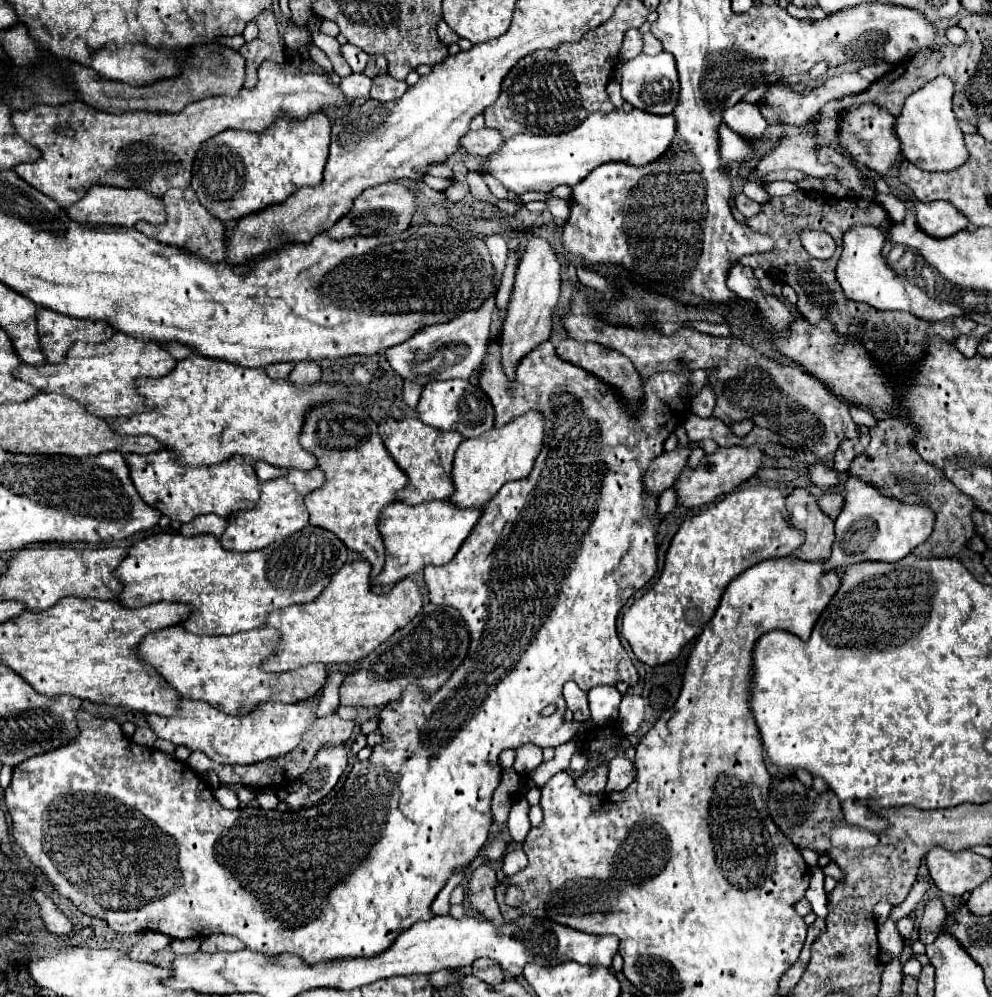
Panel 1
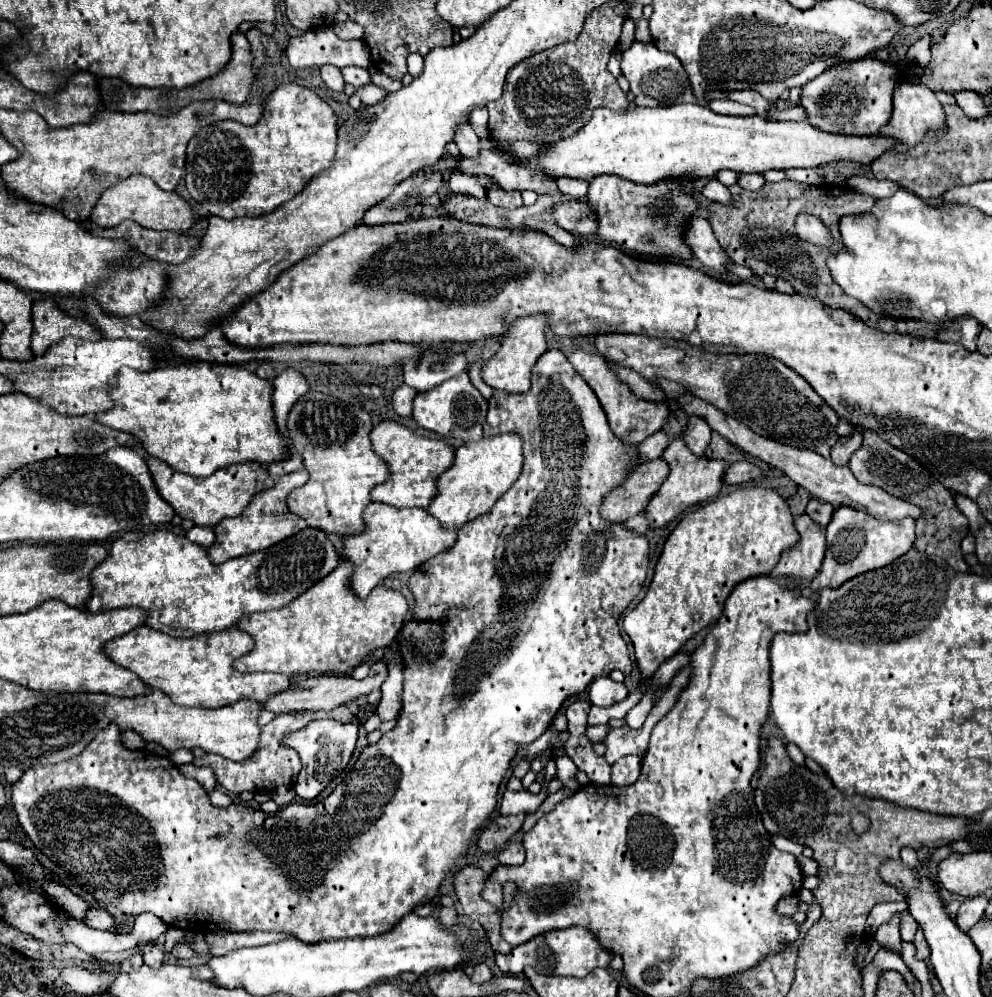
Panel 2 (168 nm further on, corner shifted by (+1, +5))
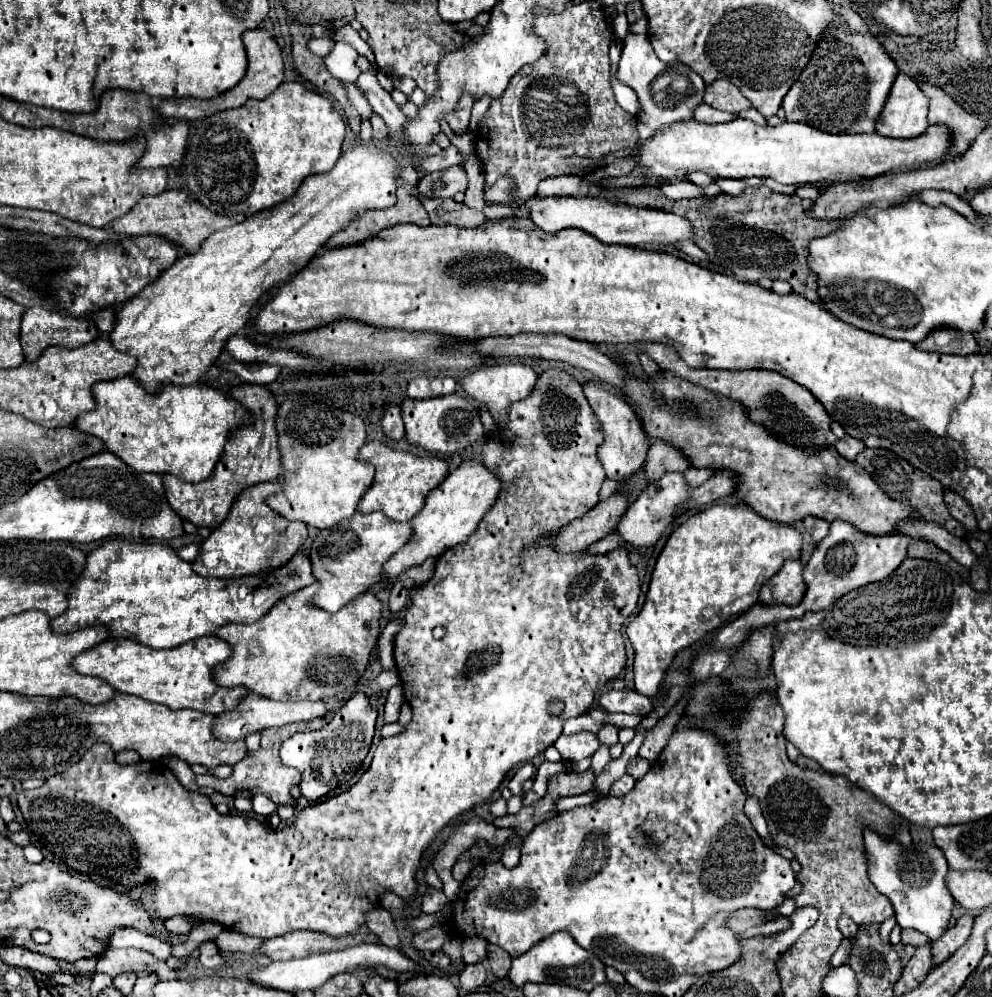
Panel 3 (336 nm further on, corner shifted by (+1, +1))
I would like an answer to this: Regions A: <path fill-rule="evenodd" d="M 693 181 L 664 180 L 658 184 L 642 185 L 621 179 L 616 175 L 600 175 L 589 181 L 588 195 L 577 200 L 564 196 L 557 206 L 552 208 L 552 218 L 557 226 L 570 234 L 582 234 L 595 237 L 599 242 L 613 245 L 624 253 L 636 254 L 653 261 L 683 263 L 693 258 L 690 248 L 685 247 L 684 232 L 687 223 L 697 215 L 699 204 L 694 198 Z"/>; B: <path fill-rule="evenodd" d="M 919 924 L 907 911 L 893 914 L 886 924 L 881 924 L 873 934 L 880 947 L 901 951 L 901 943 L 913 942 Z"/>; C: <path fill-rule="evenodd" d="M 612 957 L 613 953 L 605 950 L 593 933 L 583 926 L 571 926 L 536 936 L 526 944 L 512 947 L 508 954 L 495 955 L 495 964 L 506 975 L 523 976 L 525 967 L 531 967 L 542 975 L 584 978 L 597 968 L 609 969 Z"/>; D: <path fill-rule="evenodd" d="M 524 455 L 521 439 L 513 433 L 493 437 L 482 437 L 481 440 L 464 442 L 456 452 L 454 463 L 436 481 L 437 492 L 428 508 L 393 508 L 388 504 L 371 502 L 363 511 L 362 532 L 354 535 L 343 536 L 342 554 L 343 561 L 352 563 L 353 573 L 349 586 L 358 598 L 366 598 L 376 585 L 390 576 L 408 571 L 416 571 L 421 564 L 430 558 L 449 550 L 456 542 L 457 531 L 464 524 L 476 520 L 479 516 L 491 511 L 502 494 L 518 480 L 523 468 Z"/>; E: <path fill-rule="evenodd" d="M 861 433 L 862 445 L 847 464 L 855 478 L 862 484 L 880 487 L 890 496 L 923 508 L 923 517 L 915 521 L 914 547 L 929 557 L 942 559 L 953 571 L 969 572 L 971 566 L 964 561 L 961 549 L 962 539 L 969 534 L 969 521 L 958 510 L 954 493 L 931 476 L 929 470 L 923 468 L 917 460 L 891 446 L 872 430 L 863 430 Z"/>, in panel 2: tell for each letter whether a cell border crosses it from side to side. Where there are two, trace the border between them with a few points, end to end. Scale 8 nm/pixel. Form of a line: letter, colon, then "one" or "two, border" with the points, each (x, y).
A: two, border (585, 200), (590, 204), (596, 216), (598, 227), (595, 237)
B: two, border (901, 913), (898, 931), (899, 936), (903, 940)
C: one
D: two, border (425, 508), (442, 527), (457, 530)
E: one

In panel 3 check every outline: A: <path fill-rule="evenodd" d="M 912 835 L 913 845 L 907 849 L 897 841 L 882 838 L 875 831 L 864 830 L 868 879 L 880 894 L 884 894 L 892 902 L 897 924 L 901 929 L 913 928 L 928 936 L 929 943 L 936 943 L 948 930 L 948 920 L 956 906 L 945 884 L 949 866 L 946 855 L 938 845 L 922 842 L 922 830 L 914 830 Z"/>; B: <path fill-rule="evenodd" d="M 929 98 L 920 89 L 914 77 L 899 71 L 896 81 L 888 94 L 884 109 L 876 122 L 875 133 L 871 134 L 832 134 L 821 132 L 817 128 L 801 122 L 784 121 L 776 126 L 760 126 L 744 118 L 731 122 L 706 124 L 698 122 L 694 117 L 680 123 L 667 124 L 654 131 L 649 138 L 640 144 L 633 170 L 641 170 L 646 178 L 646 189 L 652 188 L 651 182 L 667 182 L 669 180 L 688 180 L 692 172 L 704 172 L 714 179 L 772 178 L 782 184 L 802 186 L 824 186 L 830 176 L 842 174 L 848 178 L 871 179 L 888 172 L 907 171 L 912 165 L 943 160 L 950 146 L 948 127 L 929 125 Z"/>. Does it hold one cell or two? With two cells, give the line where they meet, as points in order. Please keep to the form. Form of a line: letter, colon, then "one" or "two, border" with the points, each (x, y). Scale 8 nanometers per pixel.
A: one
B: two, border (929, 125), (916, 137), (899, 138), (875, 133)

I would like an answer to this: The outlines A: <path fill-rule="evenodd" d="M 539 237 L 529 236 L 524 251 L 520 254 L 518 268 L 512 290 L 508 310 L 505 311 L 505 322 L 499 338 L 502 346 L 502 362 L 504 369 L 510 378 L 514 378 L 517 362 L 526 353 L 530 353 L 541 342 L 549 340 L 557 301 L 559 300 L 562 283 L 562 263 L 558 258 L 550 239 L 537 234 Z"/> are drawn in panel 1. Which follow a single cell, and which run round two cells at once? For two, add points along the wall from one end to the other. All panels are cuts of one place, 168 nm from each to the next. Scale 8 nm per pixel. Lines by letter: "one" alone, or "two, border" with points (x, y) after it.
A: one

